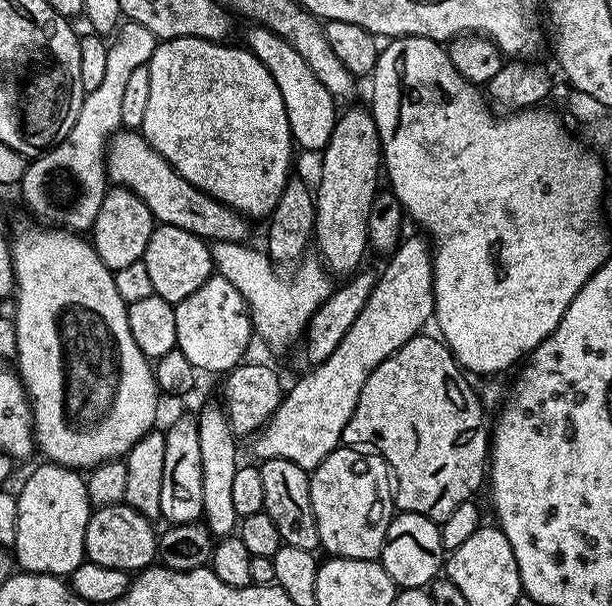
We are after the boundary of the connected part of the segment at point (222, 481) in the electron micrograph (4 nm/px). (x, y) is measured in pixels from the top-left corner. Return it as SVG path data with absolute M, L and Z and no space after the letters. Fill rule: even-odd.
M220 404L209 405L196 414L199 427L199 456L203 459L203 523L214 538L230 536L239 524L233 506L233 480L239 464L238 438L234 437L224 408Z

